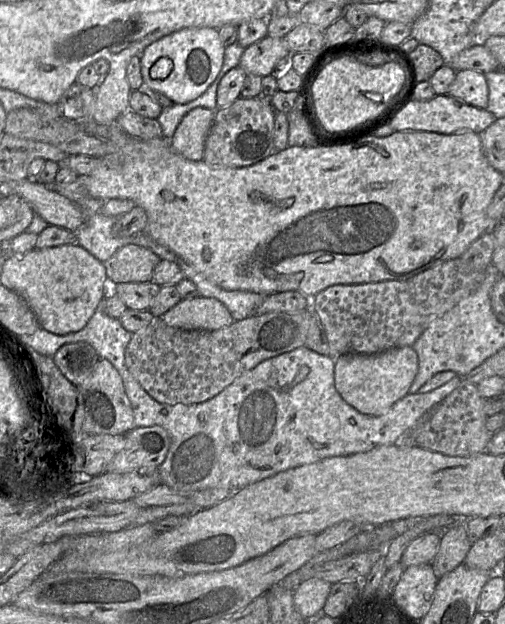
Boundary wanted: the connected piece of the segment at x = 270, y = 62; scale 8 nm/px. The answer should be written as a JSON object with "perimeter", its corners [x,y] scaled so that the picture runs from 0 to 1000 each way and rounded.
{"perimeter":[[[525,58],[487,75],[473,99],[489,120],[525,123],[537,120],[547,103],[578,88],[564,61]]]}

